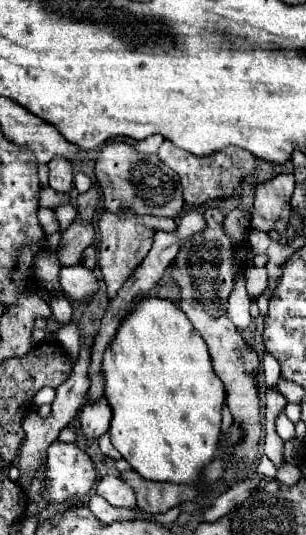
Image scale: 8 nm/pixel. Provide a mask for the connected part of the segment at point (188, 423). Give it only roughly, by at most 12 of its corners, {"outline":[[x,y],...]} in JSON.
{"outline":[[165,298],[105,350],[111,442],[149,480],[195,484],[225,388]]}

